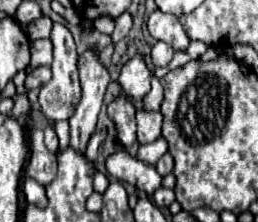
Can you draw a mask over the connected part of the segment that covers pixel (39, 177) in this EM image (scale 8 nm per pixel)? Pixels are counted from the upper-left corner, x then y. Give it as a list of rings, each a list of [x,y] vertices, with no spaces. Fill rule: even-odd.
[[[34,130],[30,136],[30,160],[26,166],[26,176],[36,180],[40,186],[48,186],[58,170],[56,154],[52,154],[46,144],[42,130]]]

